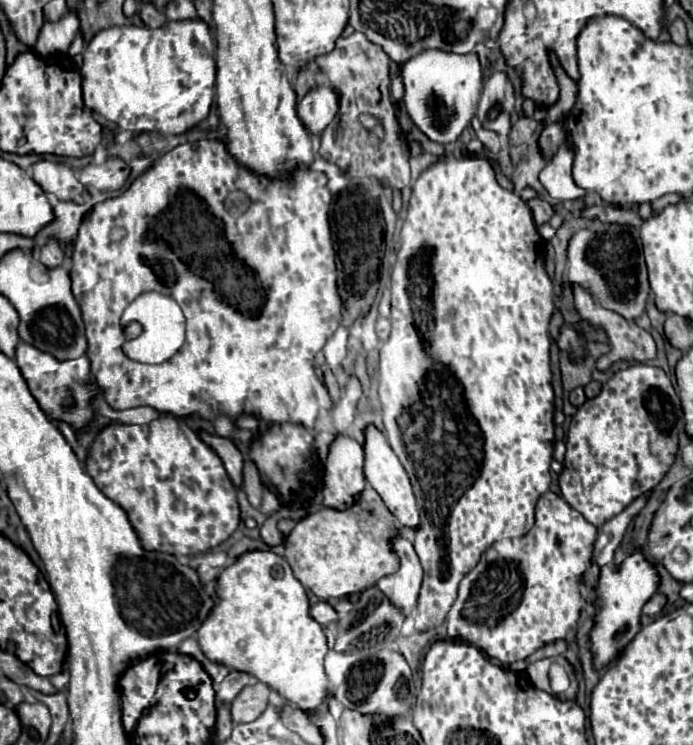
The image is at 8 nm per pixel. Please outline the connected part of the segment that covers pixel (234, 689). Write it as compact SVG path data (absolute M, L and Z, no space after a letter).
M230 671L224 681L220 683L218 691L216 691L216 699L218 701L234 701L234 697L248 685L248 675L242 671Z

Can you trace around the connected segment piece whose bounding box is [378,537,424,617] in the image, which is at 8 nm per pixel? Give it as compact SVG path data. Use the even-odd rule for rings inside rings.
M396 537L394 551L398 553L402 565L394 575L382 577L378 581L378 587L390 599L392 605L398 605L398 609L402 609L404 617L410 617L418 601L424 571L410 541L406 541L404 537Z

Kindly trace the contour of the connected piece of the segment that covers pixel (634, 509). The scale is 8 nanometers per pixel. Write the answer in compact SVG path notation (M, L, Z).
M650 493L638 497L636 501L632 501L620 515L612 517L608 523L604 523L600 527L600 533L598 533L598 539L594 543L594 561L598 565L608 565L614 557L614 551L616 547L620 545L630 521L640 513L640 509L646 505Z

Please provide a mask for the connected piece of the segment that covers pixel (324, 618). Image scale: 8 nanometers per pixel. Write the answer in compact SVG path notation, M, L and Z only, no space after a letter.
M320 601L310 607L310 617L314 617L314 621L318 621L320 625L330 625L338 619L338 613L326 601Z

